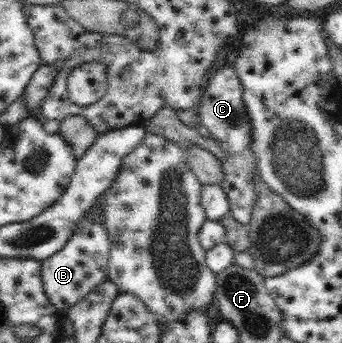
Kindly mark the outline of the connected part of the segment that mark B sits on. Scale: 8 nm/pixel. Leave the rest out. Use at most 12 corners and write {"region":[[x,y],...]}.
{"region":[[99,198],[67,244],[41,261],[62,314],[108,278],[111,240]]}

